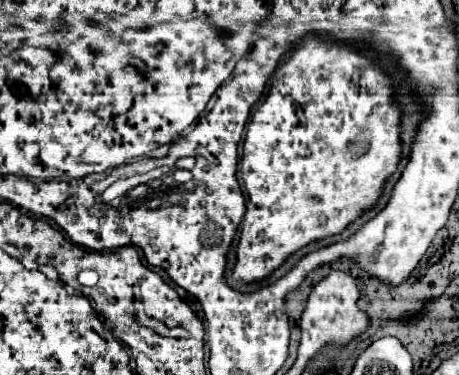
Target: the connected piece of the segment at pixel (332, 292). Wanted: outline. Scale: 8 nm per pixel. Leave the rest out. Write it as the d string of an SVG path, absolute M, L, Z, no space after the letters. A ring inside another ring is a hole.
M332 271L328 277L324 277L318 285L312 287L312 293L306 303L306 311L302 313L302 321L300 321L302 343L298 347L298 355L302 355L302 359L306 359L306 355L310 355L312 359L326 345L336 345L338 349L342 349L368 329L370 317L366 311L358 309L356 305L358 297L360 293L352 275L344 271Z

